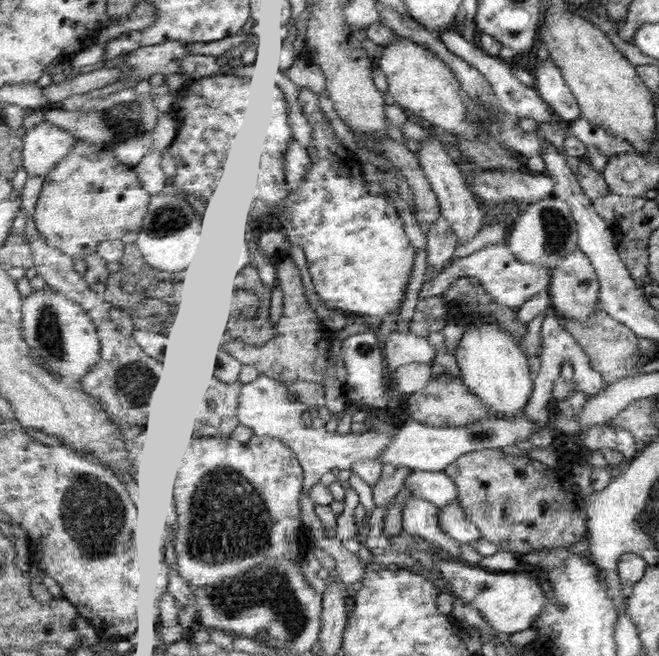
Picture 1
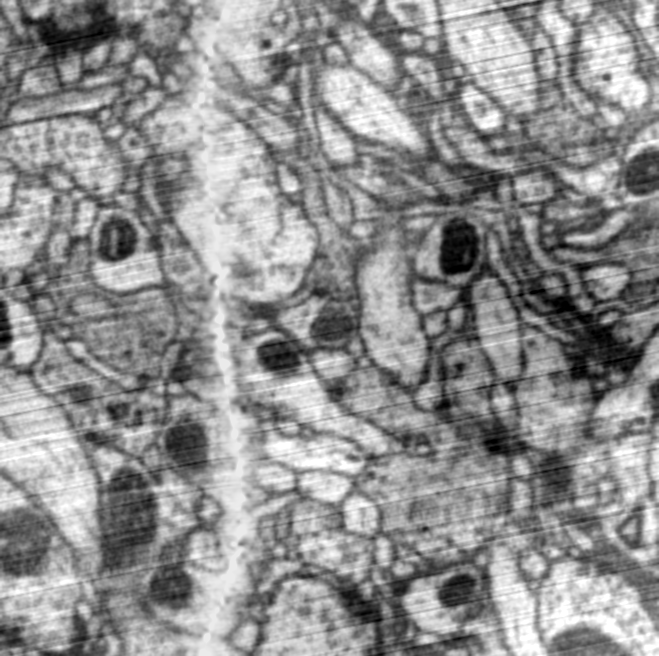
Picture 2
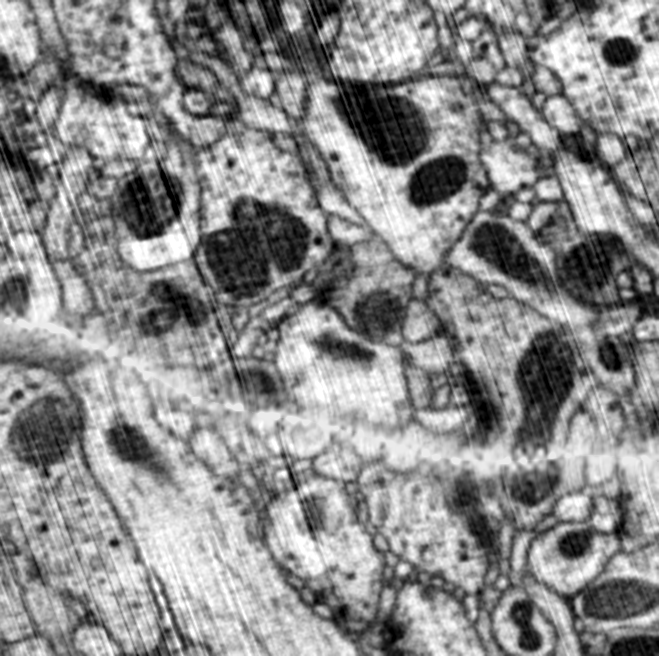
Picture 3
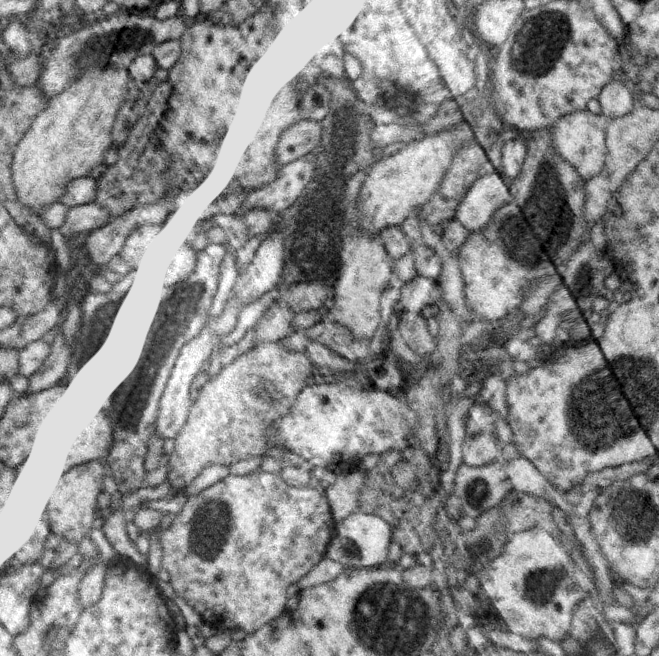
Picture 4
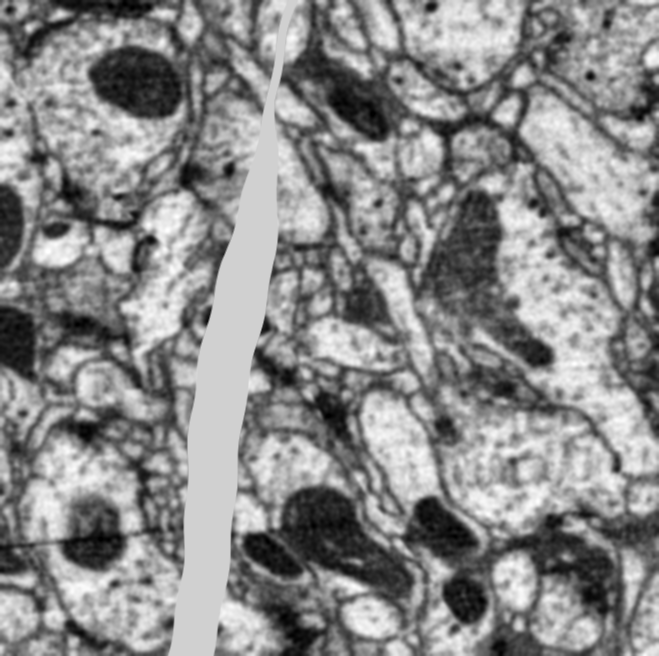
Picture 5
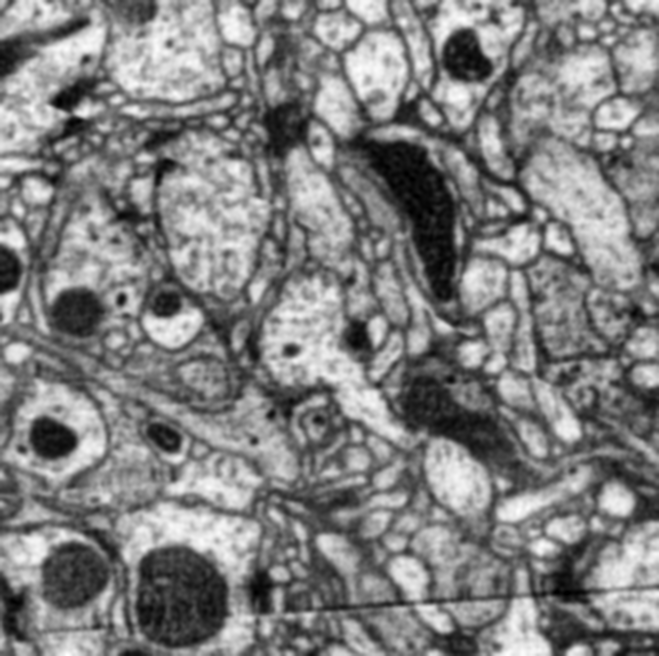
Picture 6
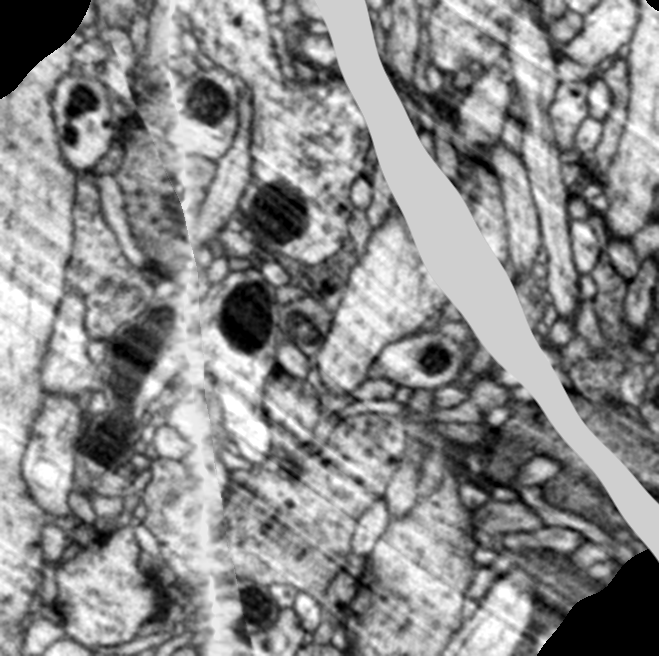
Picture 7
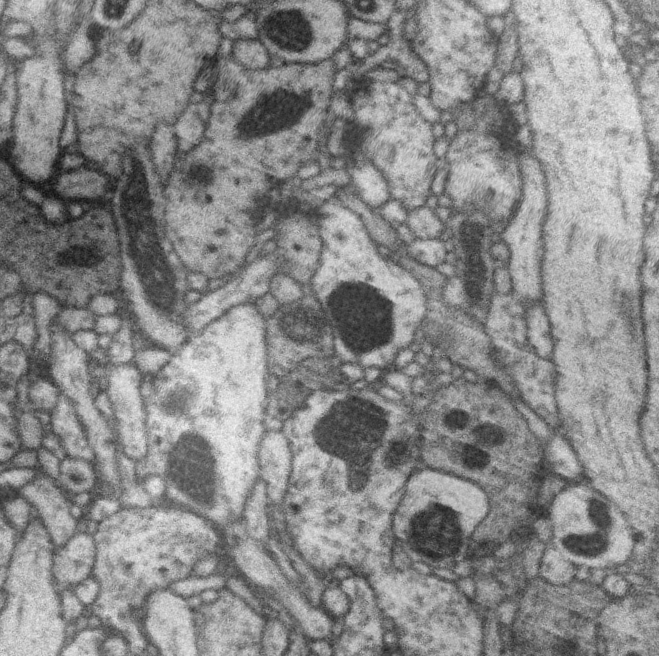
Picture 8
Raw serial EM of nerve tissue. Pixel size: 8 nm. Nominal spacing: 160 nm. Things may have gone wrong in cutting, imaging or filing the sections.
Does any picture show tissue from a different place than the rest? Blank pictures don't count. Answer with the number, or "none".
none

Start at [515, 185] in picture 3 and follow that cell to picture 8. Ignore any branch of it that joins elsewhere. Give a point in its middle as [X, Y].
[123, 379]

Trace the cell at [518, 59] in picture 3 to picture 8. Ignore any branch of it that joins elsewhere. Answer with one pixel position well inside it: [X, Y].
[48, 501]

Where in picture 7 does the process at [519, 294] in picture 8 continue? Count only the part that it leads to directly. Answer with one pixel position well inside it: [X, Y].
[49, 465]

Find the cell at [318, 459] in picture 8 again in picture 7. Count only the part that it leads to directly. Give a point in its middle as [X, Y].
[310, 142]

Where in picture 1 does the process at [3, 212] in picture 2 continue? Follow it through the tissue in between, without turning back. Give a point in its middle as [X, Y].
[47, 146]

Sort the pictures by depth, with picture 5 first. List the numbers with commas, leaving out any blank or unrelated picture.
5, 4, 6, 1, 2, 7, 8, 3

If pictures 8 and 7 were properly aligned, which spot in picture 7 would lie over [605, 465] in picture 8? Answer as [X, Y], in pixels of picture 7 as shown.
[46, 159]

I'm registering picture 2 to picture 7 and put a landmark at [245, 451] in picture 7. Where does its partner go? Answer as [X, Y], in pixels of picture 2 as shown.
[368, 458]

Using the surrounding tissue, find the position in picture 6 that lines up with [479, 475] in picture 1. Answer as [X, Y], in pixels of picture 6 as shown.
[434, 554]

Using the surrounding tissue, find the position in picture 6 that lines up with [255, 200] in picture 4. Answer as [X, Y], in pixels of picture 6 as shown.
[520, 382]

